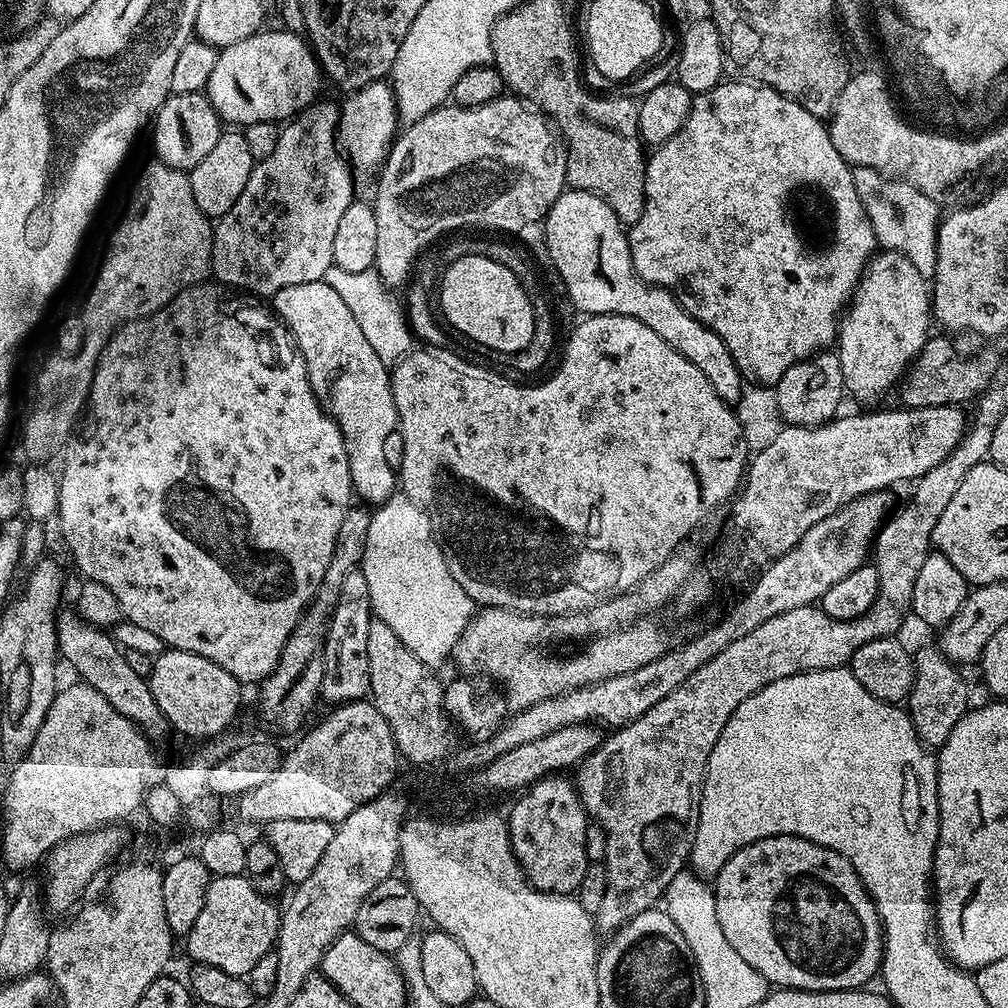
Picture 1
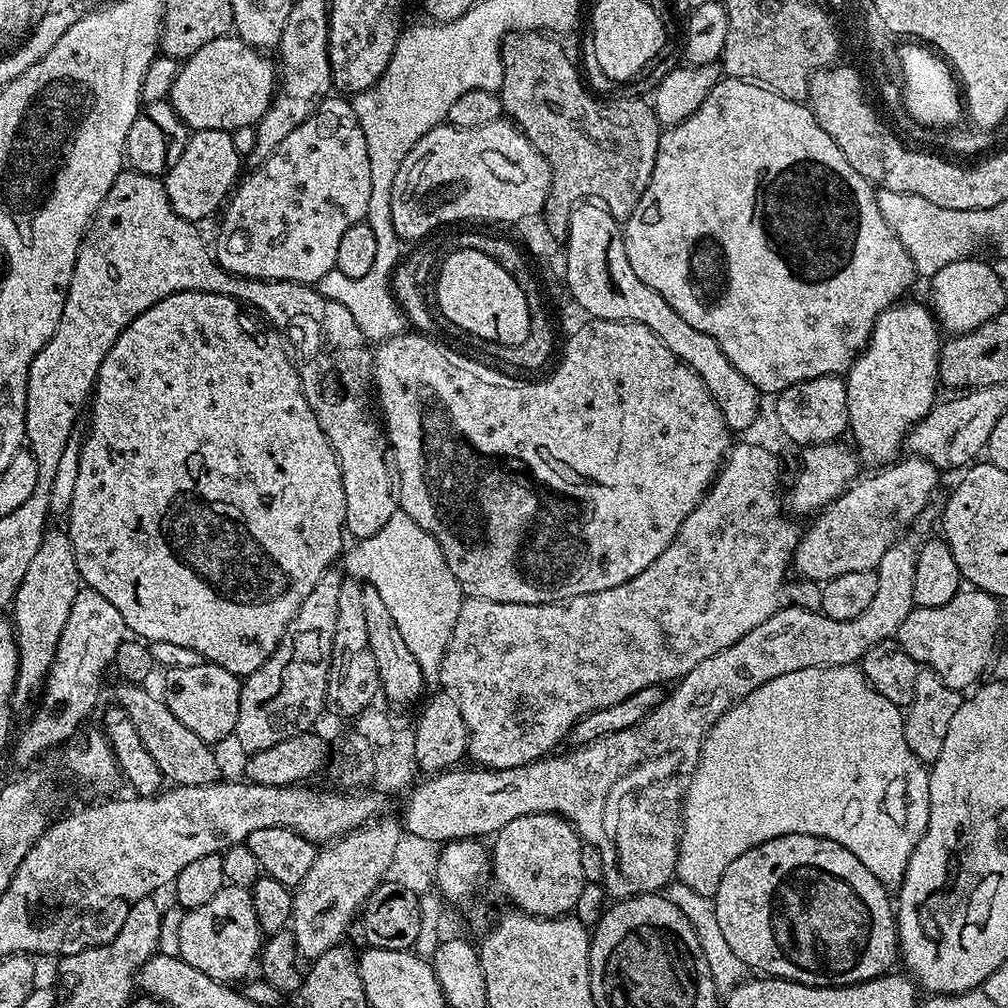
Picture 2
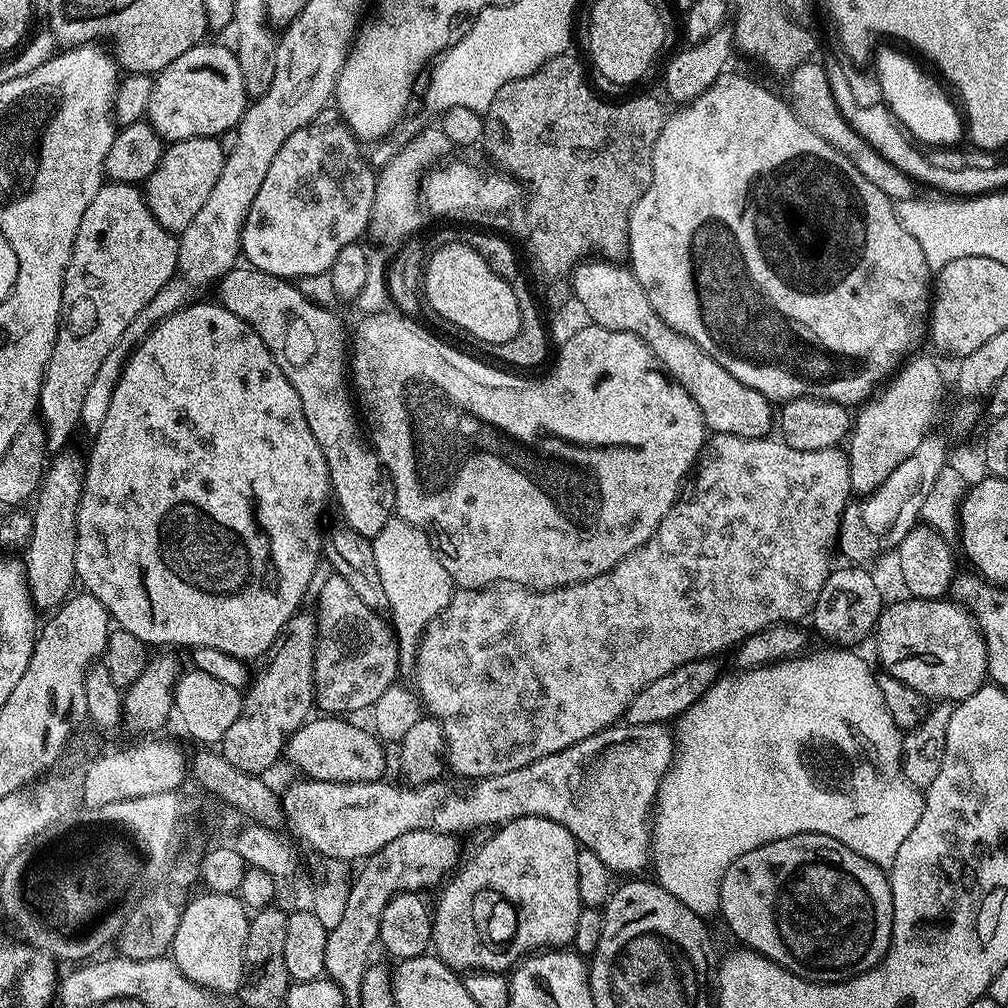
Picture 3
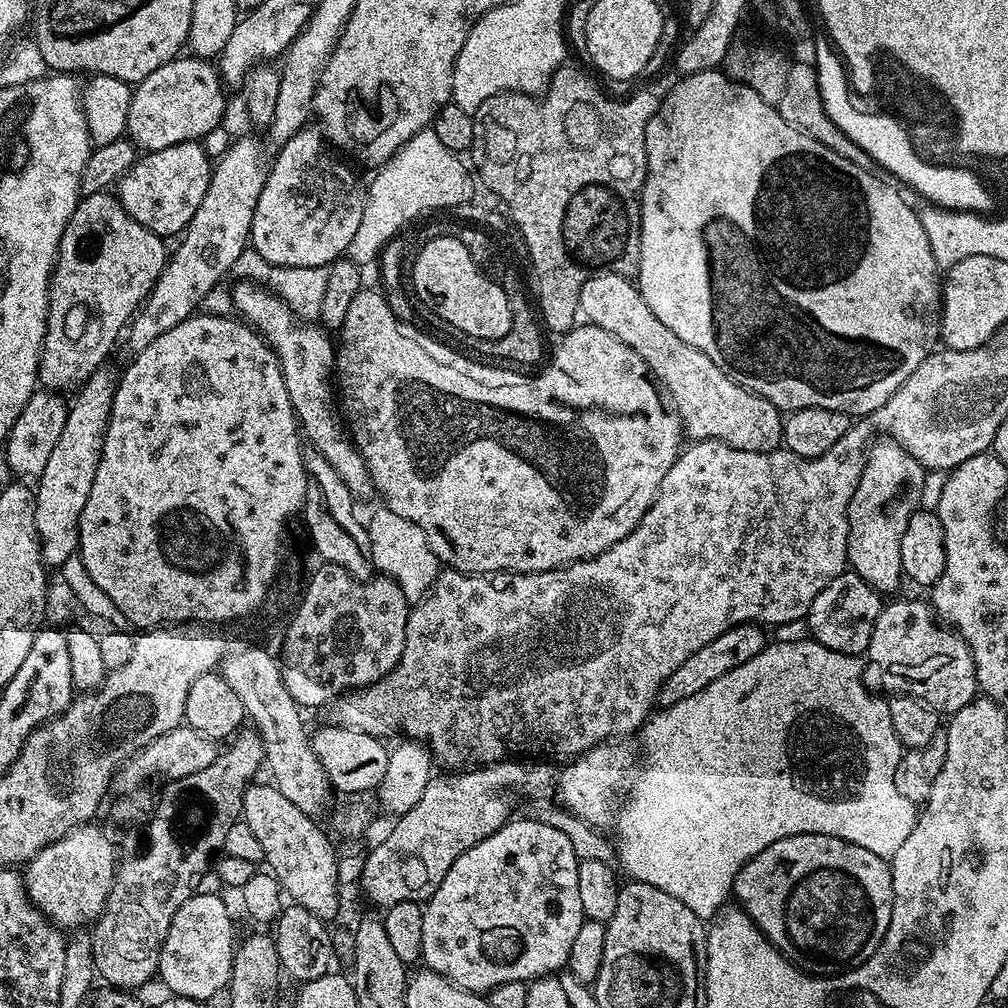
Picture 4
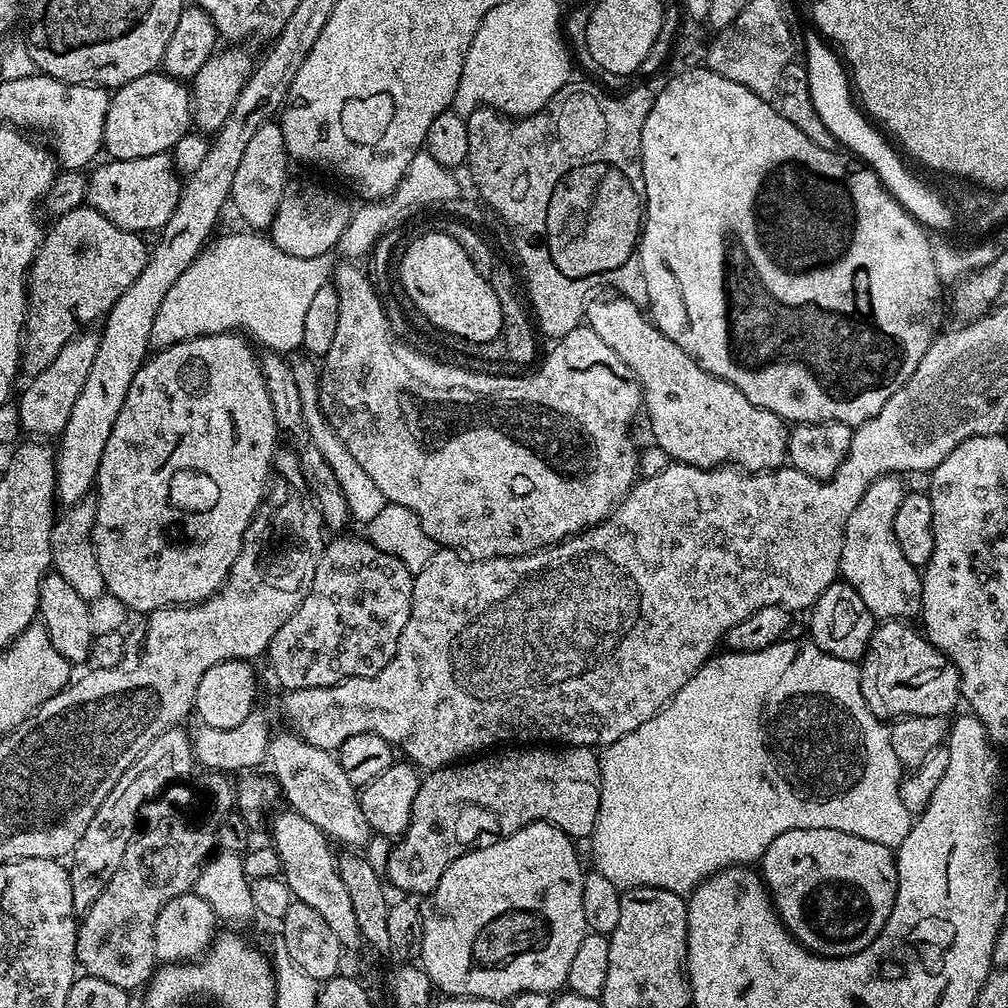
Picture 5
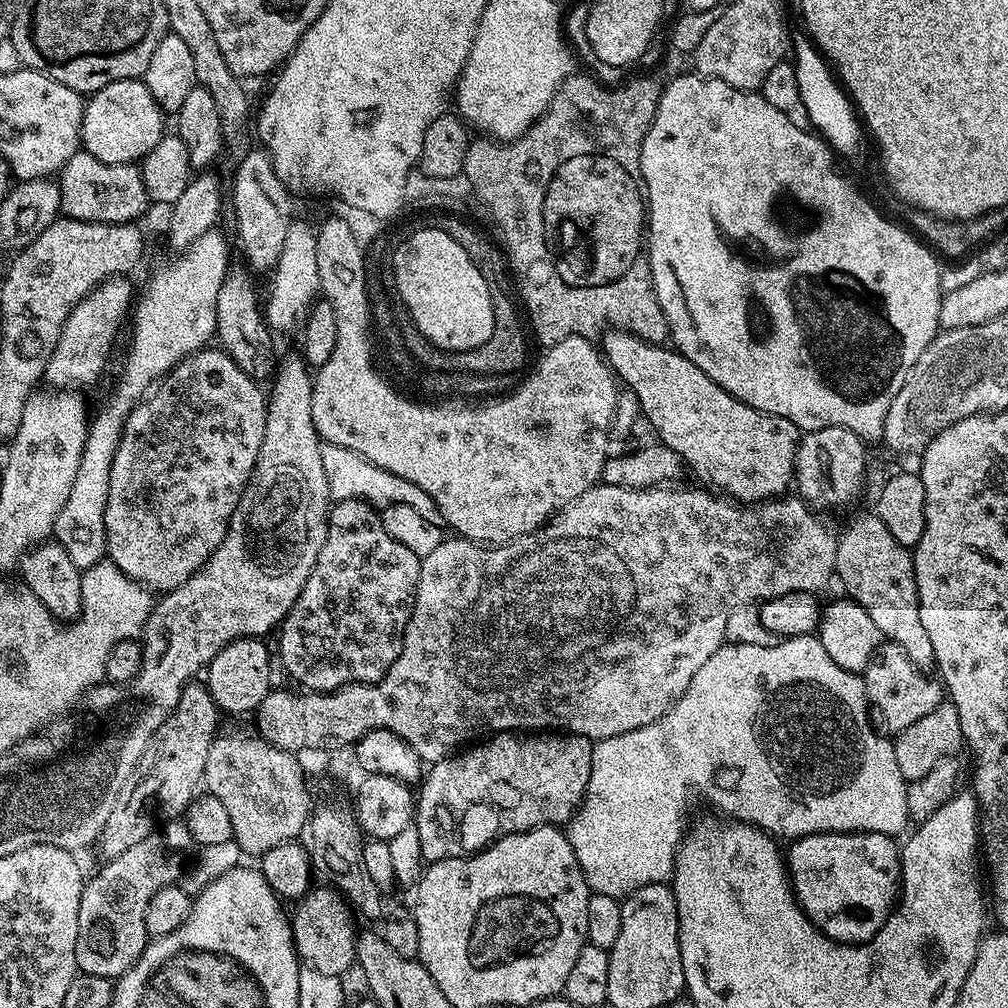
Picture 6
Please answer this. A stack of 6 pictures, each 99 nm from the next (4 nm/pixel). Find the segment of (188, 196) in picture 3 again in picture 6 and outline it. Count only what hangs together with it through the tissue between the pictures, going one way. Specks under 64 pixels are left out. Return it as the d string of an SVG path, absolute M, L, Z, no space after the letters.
M79 150L64 163L58 173L62 202L60 211L69 220L99 224L131 224L150 208L148 191L136 164L98 162L94 154Z

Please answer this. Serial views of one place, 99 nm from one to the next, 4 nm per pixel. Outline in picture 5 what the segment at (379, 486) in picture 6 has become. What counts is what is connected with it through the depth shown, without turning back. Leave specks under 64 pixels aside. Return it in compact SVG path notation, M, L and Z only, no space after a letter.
M307 354L299 355L291 357L288 364L291 373L294 374L295 385L298 386L305 426L309 430L312 442L322 453L322 458L326 460L338 480L338 486L341 487L341 492L345 496L351 519L353 521L361 520L361 522L370 521L383 510L386 503L382 490L378 490L378 486L374 486L370 474L366 474L366 470L362 470L362 466L358 466L354 454L350 454L350 450L346 450L342 438L338 438L338 434L334 434L330 422L324 417L324 411L320 408L320 368L317 361Z

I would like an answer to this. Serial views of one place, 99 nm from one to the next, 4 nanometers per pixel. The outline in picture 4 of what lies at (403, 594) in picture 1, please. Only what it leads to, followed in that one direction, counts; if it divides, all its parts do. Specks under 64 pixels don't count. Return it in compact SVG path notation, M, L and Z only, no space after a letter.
M383 506L377 508L377 512L366 520L366 552L375 571L395 580L405 593L427 593L438 575L438 561L426 542L426 534L418 526L414 526L414 522L402 518L402 514L394 514Z

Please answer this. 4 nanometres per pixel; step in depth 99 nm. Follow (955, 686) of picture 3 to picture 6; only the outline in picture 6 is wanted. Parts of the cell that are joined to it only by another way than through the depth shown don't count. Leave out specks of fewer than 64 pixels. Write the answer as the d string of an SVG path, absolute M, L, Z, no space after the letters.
M891 642L881 643L871 664L864 669L864 693L868 699L868 714L873 728L882 736L895 738L906 726L918 722L938 705L945 703L946 693L939 679L928 680L929 673L914 666L902 650Z

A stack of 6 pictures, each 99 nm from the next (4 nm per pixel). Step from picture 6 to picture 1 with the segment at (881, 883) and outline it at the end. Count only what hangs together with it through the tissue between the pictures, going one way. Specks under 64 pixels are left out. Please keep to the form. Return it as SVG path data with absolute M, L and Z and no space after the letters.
M771 836L762 838L758 842L748 844L738 850L728 861L726 866L714 877L714 889L717 902L718 923L722 932L735 953L752 966L769 985L777 989L798 988L801 992L847 992L860 990L865 987L867 980L876 980L880 971L880 963L884 957L884 928L880 925L880 915L854 866L841 852L830 850L826 846L818 846L801 836Z

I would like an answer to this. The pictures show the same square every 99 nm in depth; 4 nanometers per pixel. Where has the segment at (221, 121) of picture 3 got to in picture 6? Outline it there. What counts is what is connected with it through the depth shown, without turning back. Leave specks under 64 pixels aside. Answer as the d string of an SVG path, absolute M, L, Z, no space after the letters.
M143 79L110 82L110 86L102 86L102 90L87 97L81 118L80 143L83 151L94 154L98 162L136 164L166 135L164 119L164 109L158 106Z

